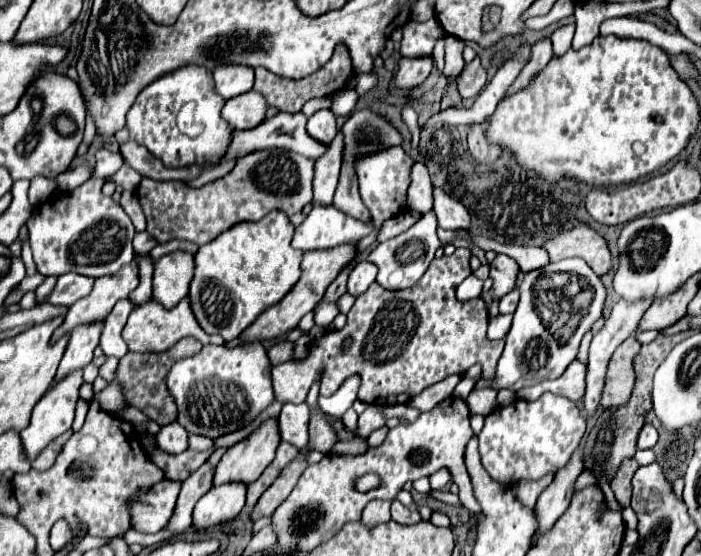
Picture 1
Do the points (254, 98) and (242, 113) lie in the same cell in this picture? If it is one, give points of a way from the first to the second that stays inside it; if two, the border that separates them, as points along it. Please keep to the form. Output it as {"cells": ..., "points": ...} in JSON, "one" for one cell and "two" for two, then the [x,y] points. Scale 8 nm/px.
{"cells":"one","points":[[246,104]]}

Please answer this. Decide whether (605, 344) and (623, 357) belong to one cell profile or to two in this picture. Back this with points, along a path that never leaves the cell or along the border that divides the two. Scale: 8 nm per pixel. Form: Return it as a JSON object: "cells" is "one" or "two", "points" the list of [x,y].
{"cells":"two","points":[[601,409],[600,402],[609,361],[617,347],[625,339],[634,336]]}

